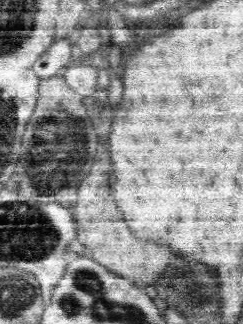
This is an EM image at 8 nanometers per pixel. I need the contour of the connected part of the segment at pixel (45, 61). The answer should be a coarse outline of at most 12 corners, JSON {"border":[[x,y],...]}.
{"border":[[70,34],[55,37],[35,60],[34,72],[46,78],[69,65]]}

